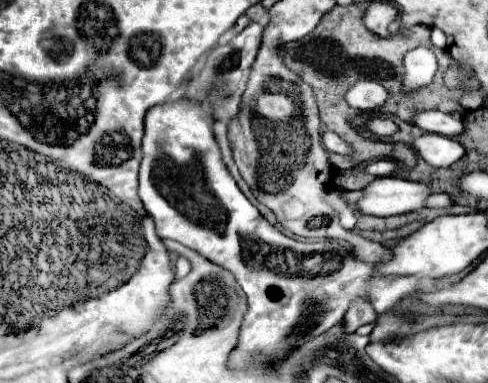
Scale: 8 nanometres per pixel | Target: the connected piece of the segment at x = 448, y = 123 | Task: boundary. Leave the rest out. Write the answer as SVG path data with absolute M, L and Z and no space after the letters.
M440 110L416 112L412 116L412 124L422 128L424 132L434 132L444 136L458 136L462 132L462 120L452 114L444 114Z

